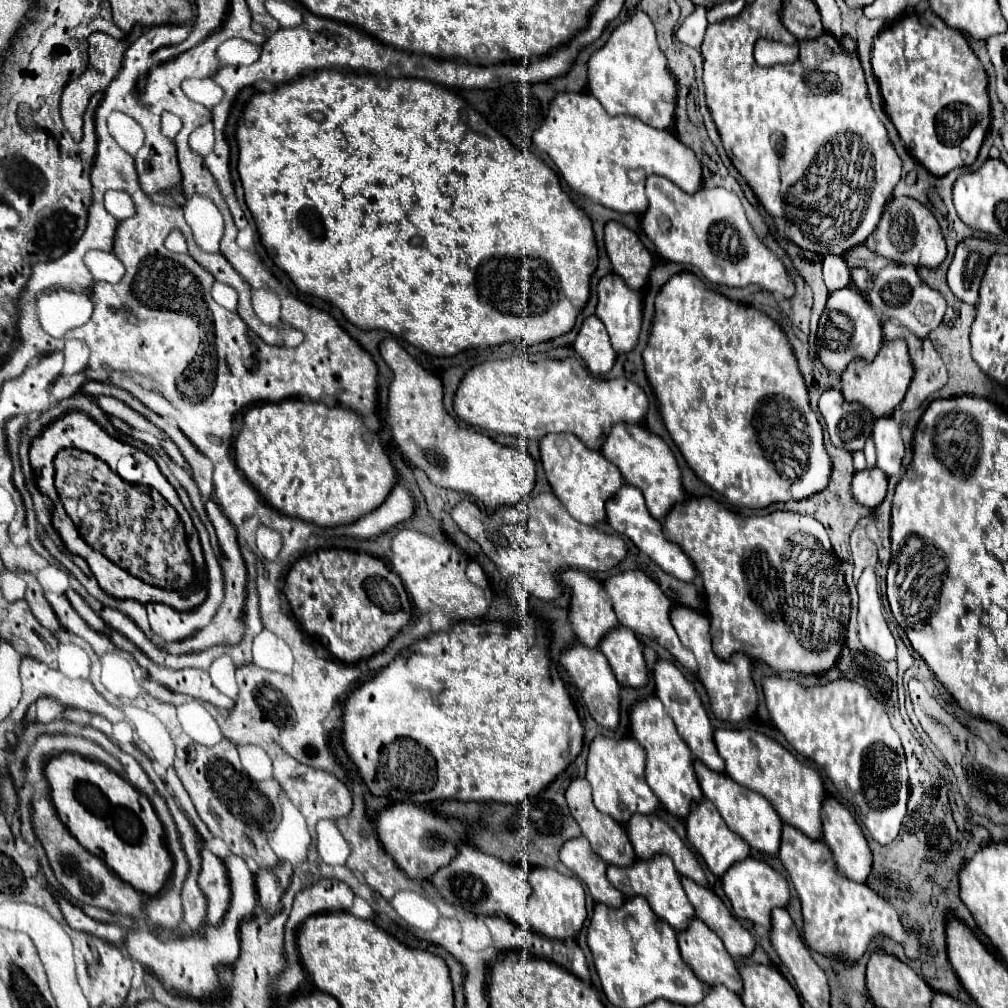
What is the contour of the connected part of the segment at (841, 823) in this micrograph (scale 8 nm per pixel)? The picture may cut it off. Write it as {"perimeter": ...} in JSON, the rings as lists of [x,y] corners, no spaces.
{"perimeter":[[[828,797],[822,805],[822,825],[824,825],[824,837],[822,841],[832,849],[834,859],[838,869],[852,881],[864,883],[868,879],[868,873],[872,869],[872,853],[868,847],[868,841],[860,829],[860,825],[856,823],[856,819],[850,815],[850,811],[840,805],[836,799]]]}

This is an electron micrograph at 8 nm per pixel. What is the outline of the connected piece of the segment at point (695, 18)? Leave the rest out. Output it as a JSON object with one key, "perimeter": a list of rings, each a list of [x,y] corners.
{"perimeter":[[[696,7],[694,13],[690,13],[690,15],[684,19],[684,23],[680,25],[680,29],[676,31],[676,37],[678,37],[678,41],[684,43],[684,45],[700,47],[706,27],[708,27],[706,9],[704,9],[704,7]]]}

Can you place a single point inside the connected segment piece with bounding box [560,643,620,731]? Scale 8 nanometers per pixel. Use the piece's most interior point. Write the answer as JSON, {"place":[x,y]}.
{"place":[588,667]}

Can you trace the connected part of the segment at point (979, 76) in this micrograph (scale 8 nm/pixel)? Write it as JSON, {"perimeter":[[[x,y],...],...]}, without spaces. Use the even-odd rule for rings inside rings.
{"perimeter":[[[932,11],[906,15],[876,35],[872,69],[884,99],[884,111],[910,155],[932,175],[944,177],[952,169],[976,161],[992,121],[988,75],[960,31],[948,29]],[[940,111],[942,141],[936,133],[936,117]]]}

